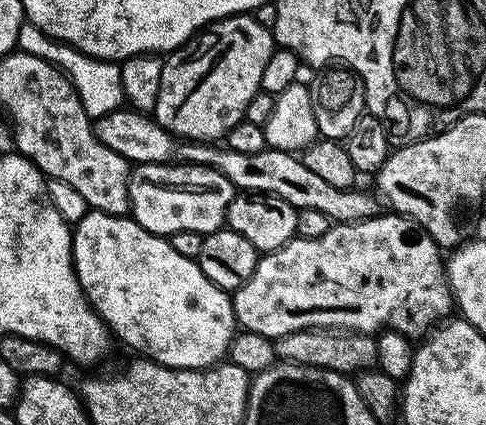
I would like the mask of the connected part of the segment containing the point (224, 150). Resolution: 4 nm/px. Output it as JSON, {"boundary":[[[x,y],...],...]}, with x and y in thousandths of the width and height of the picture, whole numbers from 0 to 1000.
{"boundary":[[[270,256],[218,266],[195,282],[193,306],[202,332],[218,341],[218,351],[235,351],[235,360],[263,376],[265,386],[356,384],[436,393],[496,452],[537,449],[564,464],[580,464],[580,473],[597,473],[597,482],[611,492],[654,492],[660,501],[671,501],[671,511],[681,515],[685,527],[767,515],[786,496],[784,471],[763,447],[733,449],[735,445],[724,440],[695,445],[673,431],[665,416],[652,416],[640,398],[630,398],[623,372],[599,355],[545,351],[531,360],[481,360],[461,341],[364,327],[348,308],[333,304],[333,294],[325,294],[311,268]]]}

